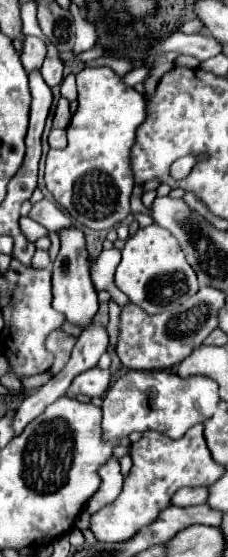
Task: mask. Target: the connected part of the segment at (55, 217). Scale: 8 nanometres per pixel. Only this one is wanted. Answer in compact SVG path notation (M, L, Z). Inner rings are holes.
M41 200L39 204L35 204L31 208L29 216L33 220L37 220L39 224L43 224L49 232L59 232L63 228L71 228L73 226L71 218L55 202L49 202L49 200Z

